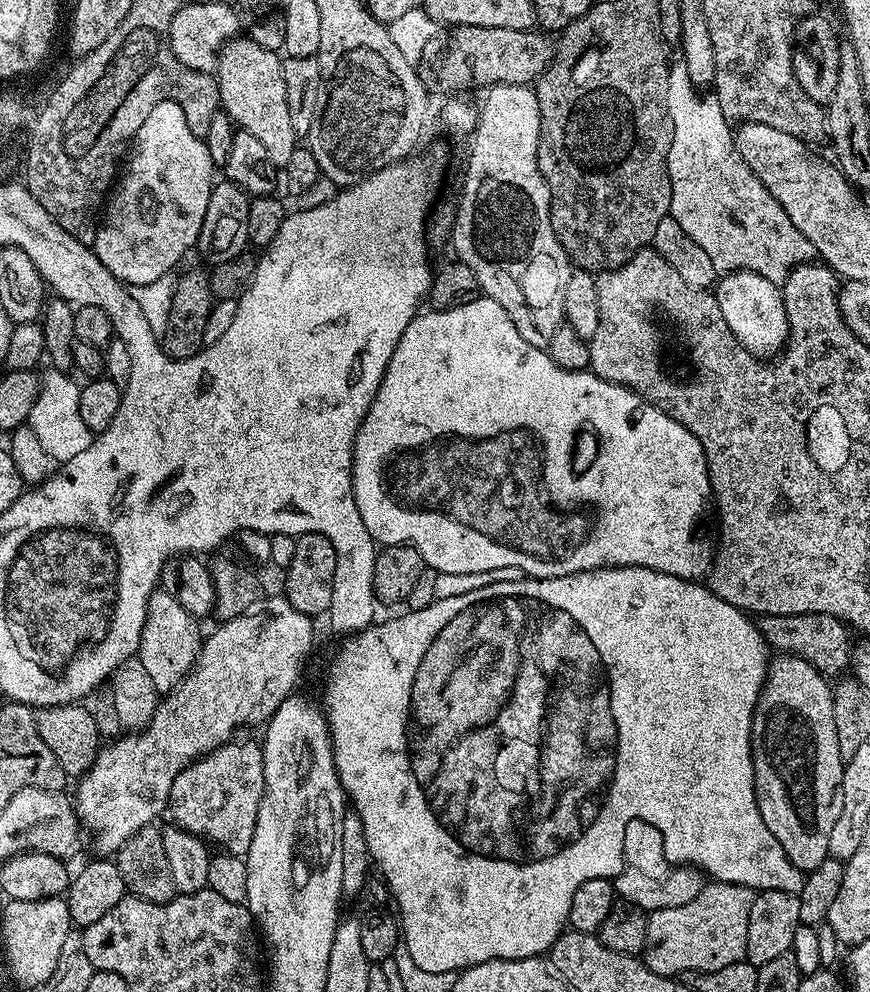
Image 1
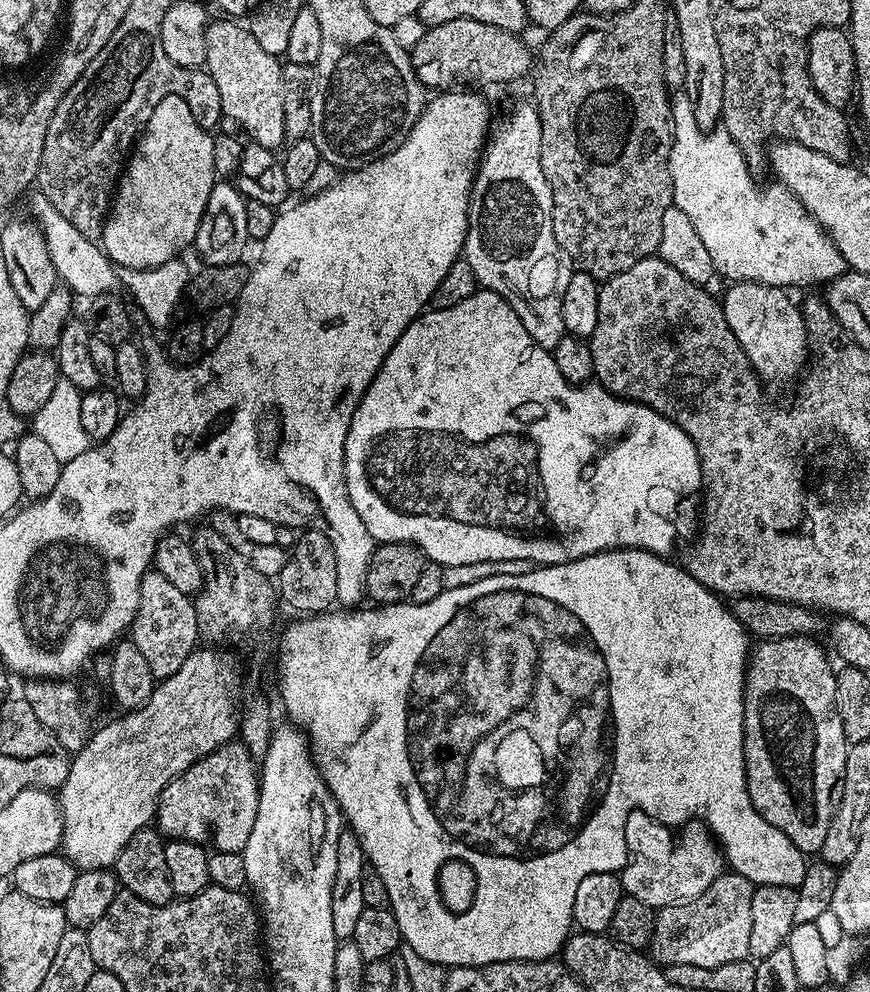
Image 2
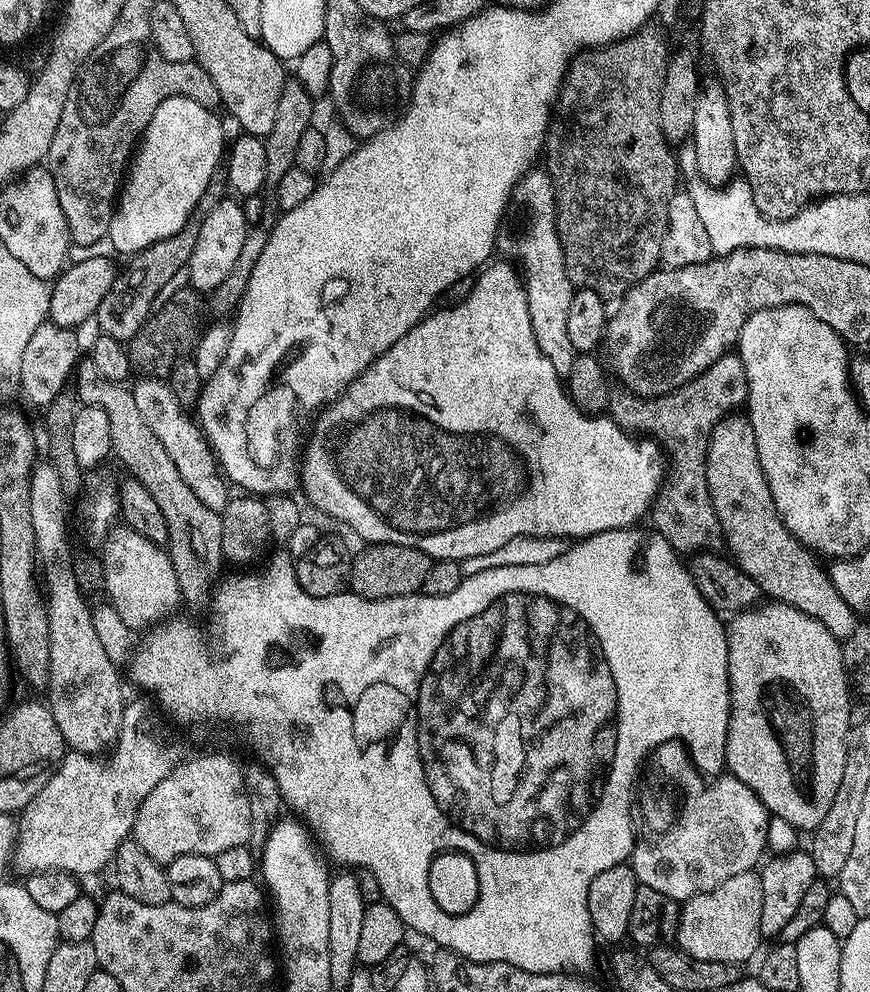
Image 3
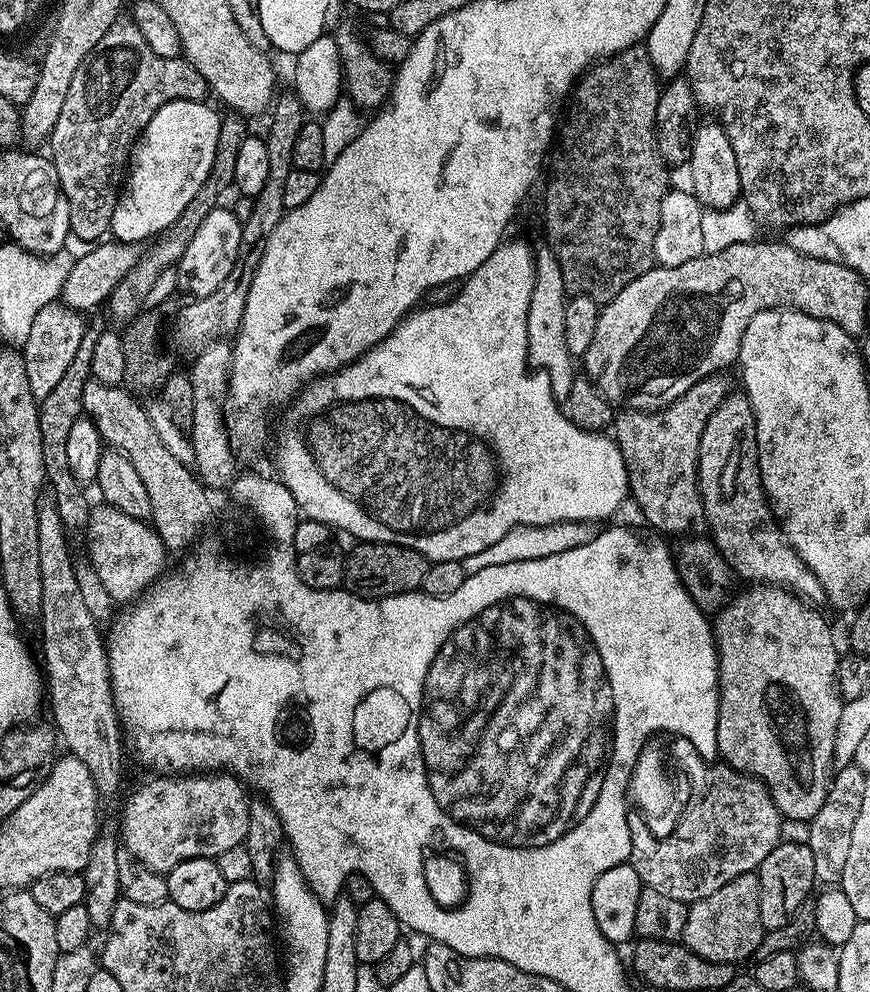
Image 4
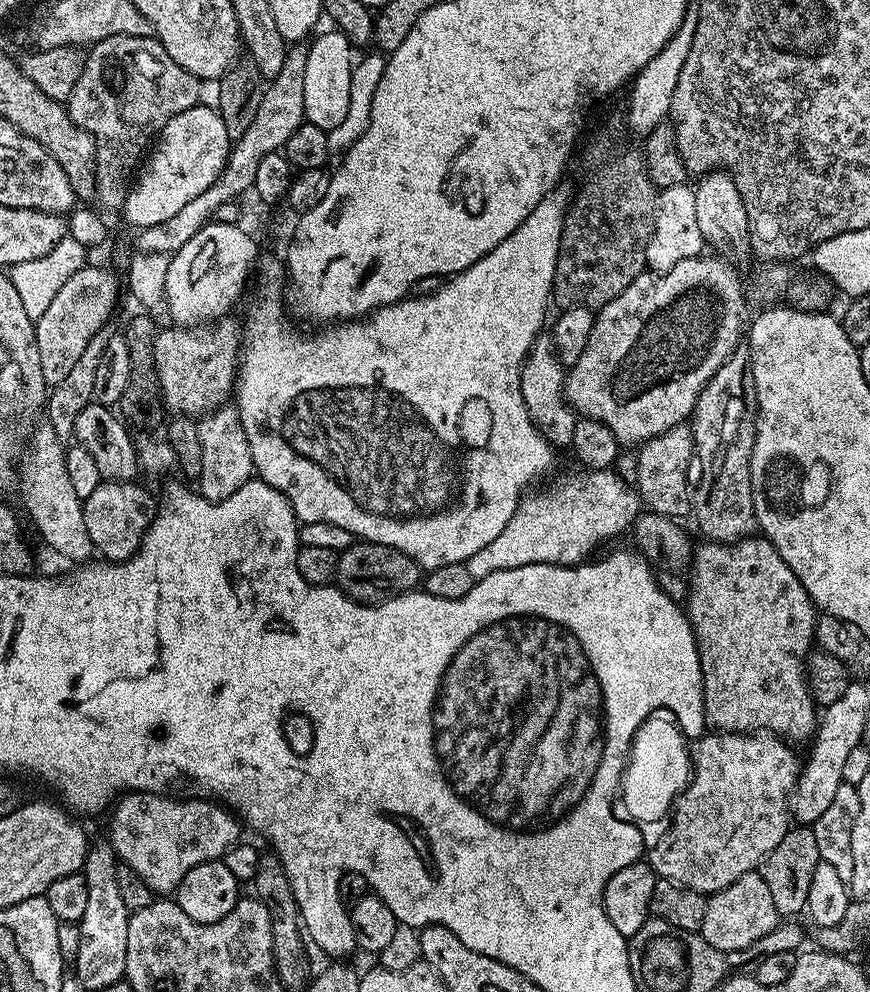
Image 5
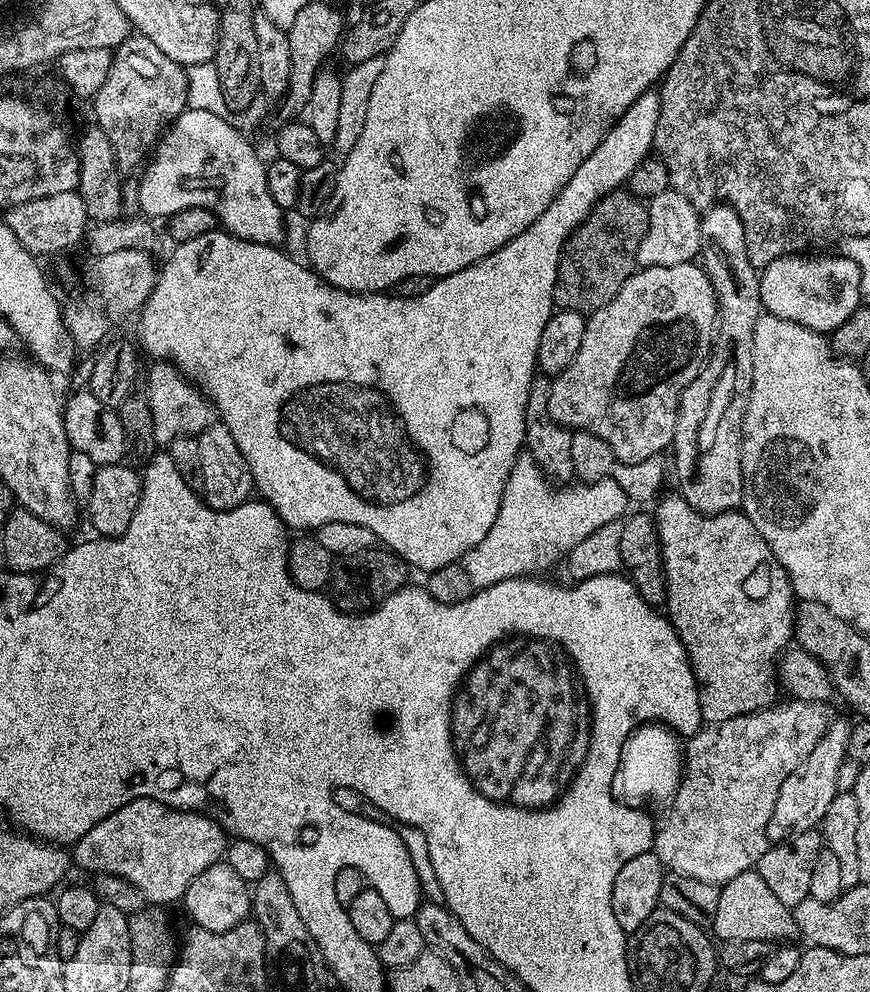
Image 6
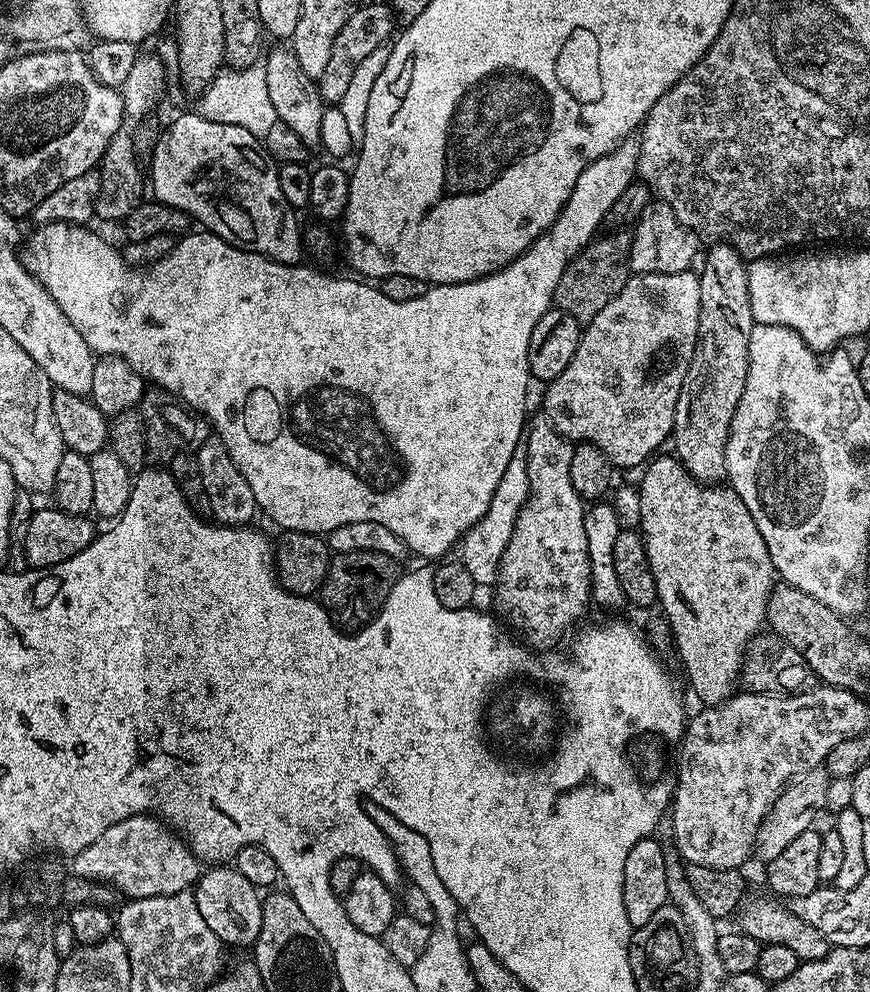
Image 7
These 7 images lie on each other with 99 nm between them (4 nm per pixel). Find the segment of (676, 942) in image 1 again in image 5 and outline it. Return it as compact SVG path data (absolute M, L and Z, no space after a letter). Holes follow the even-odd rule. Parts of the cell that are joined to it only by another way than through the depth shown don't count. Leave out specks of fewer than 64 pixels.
M756 870L742 874L737 881L732 882L720 892L711 893L707 897L707 902L706 914L702 918L702 926L698 931L706 938L706 942L710 942L710 946L714 946L714 950L725 954L742 950L742 946L750 946L750 942L758 942L758 938L770 934L770 930L779 928L782 923L780 912L774 906L774 897L770 895L770 886L766 886L763 875Z

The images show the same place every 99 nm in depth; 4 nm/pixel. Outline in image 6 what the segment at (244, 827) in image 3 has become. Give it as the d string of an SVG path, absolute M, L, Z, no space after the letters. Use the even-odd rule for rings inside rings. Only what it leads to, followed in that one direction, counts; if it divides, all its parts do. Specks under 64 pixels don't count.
M137 796L135 800L126 802L114 814L102 818L81 840L76 841L70 856L91 874L118 874L118 878L126 878L126 882L134 882L138 890L142 890L145 901L156 904L172 904L183 901L186 890L202 870L221 863L225 859L226 849L230 843L220 823L211 820L202 812L184 812L180 808L172 808L157 800L145 796Z

